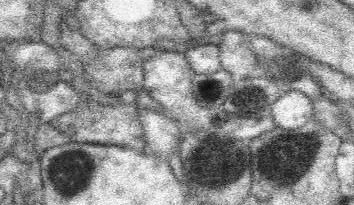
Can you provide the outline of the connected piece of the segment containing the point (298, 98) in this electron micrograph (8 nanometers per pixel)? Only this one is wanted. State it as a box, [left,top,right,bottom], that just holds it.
[270,89,314,131]

